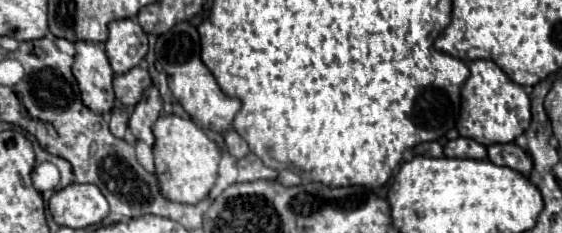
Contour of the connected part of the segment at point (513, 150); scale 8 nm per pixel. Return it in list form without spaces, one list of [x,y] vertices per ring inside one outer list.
[[[515,143],[491,145],[487,151],[489,151],[489,161],[499,163],[499,165],[507,165],[507,167],[515,167],[517,171],[523,171],[523,175],[529,175],[533,169],[531,155]]]

